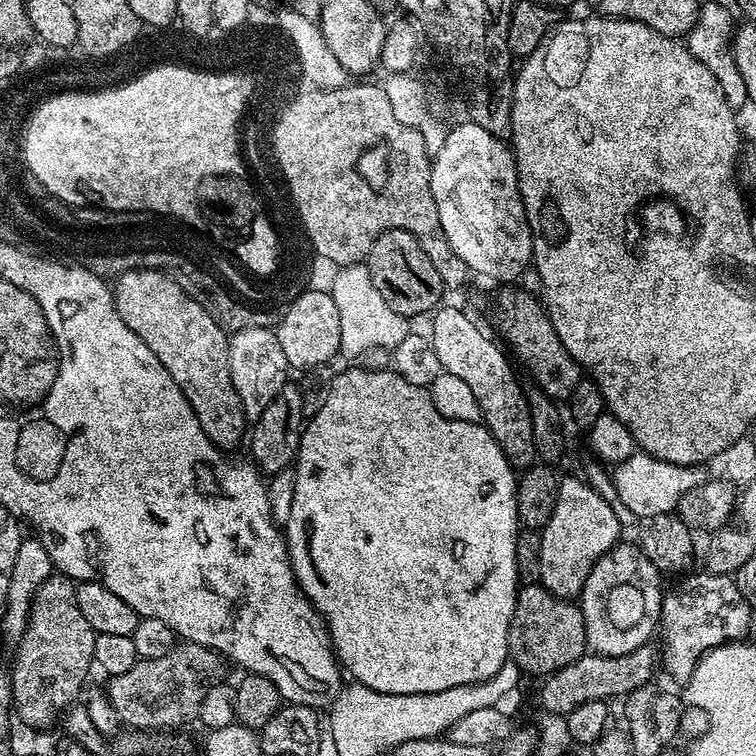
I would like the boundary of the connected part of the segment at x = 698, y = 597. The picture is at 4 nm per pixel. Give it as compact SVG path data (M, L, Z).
M701 570L697 576L685 575L680 585L663 597L661 602L660 621L658 625L658 638L662 645L662 668L669 672L679 682L687 682L694 674L696 663L703 658L706 652L714 648L723 648L726 644L740 642L745 639L748 627L752 624L754 609L748 605L746 598L738 590L732 576L719 576L707 570Z

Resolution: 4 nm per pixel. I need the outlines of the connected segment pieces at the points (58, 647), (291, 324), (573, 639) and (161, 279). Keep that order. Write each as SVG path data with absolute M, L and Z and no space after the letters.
M52 575L38 586L36 597L32 599L32 609L28 615L28 625L22 638L15 645L16 661L10 667L10 683L12 685L12 703L14 712L19 719L29 726L38 729L51 729L52 723L59 721L69 708L81 699L80 687L88 680L88 671L94 668L94 642L96 631L86 622L82 610L78 610L76 584L68 577Z
M313 286L303 291L284 310L274 331L278 346L282 346L282 354L286 354L289 369L307 370L335 361L340 350L342 322L338 322L338 305L335 304L331 291L324 289L323 292Z
M538 582L523 585L516 593L516 605L510 618L508 655L520 668L536 678L544 678L584 655L588 648L581 605L547 592Z
M149 268L142 273L127 276L124 272L115 277L114 295L116 309L122 322L131 324L156 349L154 358L170 370L170 378L178 382L186 402L194 410L200 429L209 436L221 450L229 450L246 436L246 421L238 390L230 378L228 365L228 341L223 328L210 318L210 314L182 286L168 276Z

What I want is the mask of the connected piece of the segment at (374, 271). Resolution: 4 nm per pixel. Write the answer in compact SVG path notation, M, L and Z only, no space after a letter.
M386 230L378 234L374 246L370 246L366 267L374 286L378 286L378 294L386 298L386 306L390 306L394 314L427 317L441 307L445 299L446 289L438 270L434 270L434 262L430 262L426 250L418 246L418 238L406 230Z

